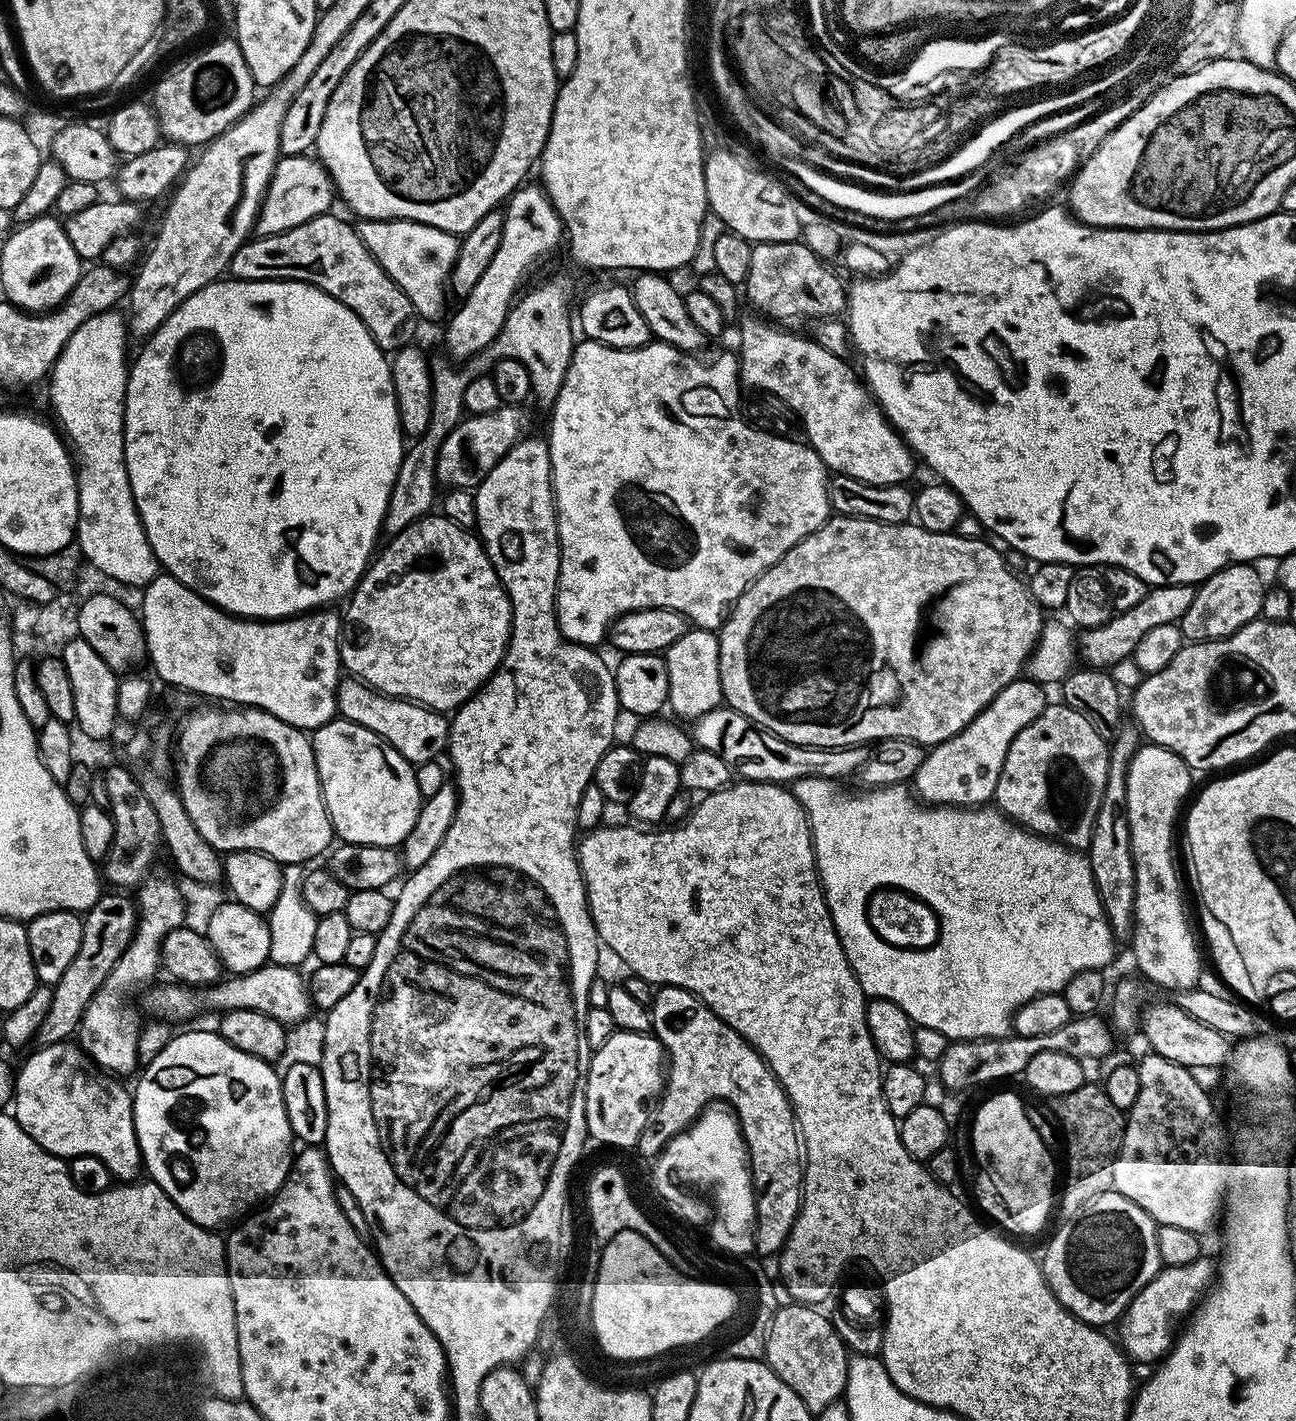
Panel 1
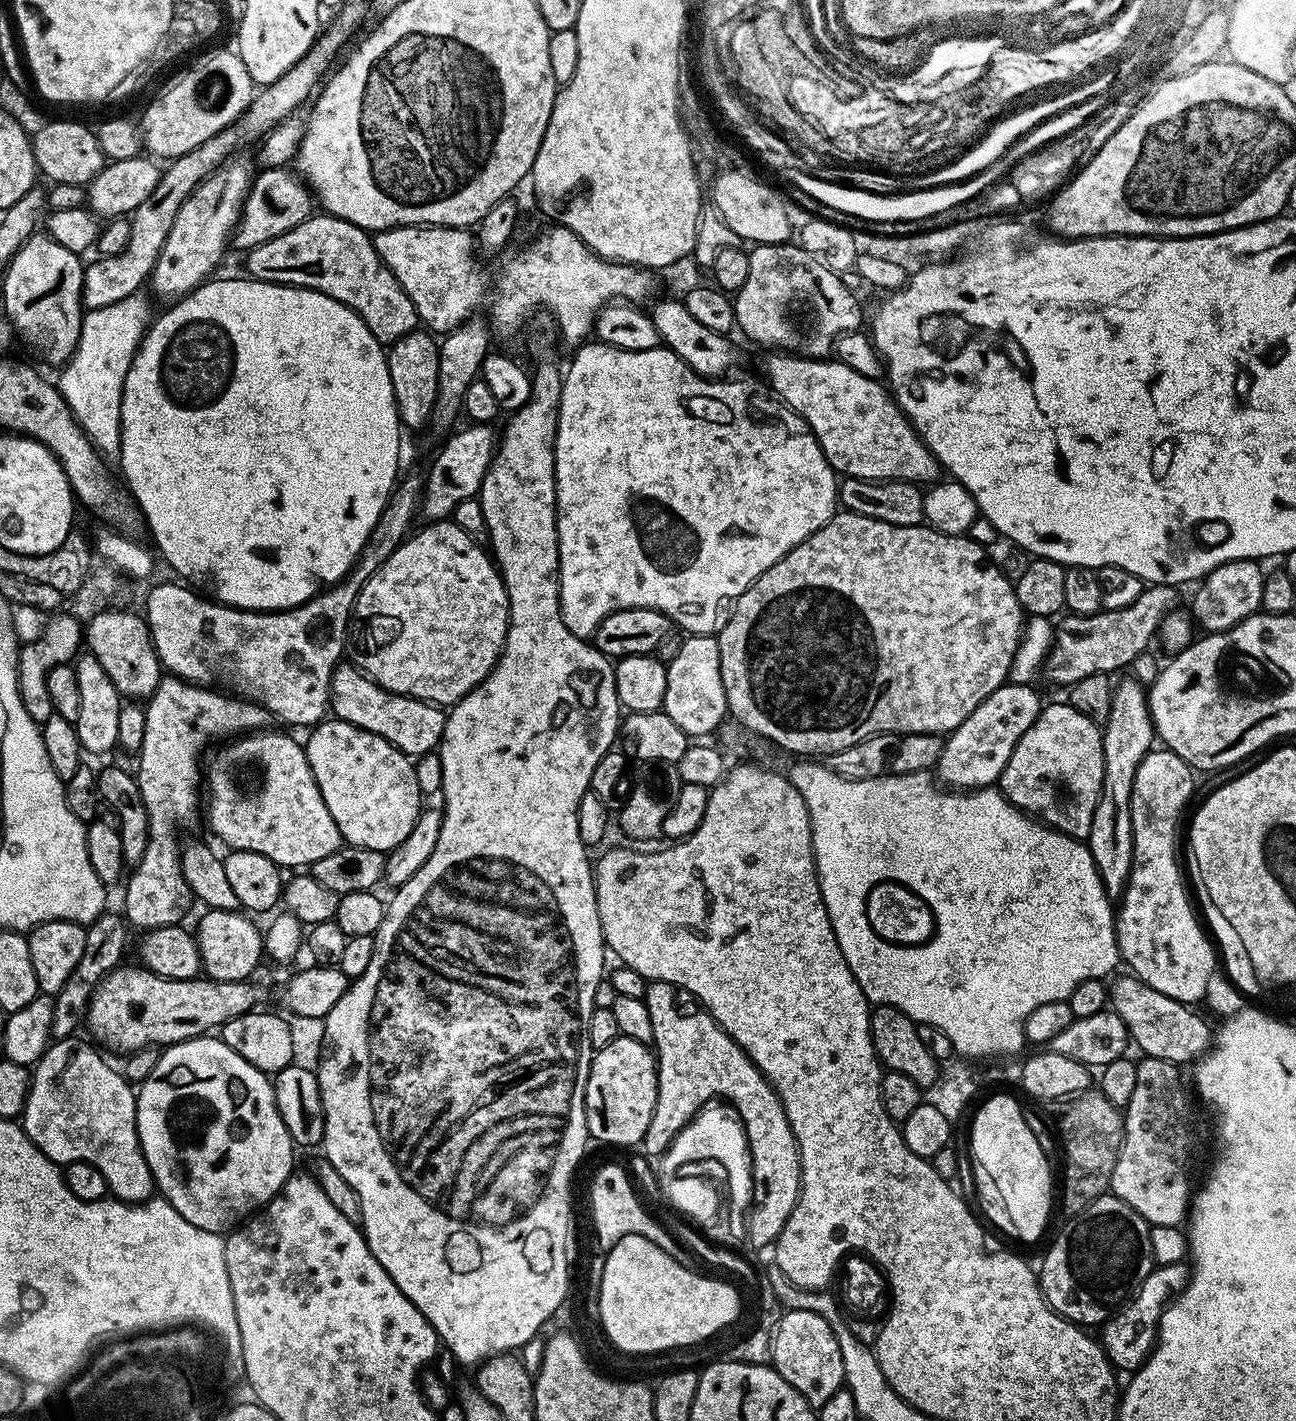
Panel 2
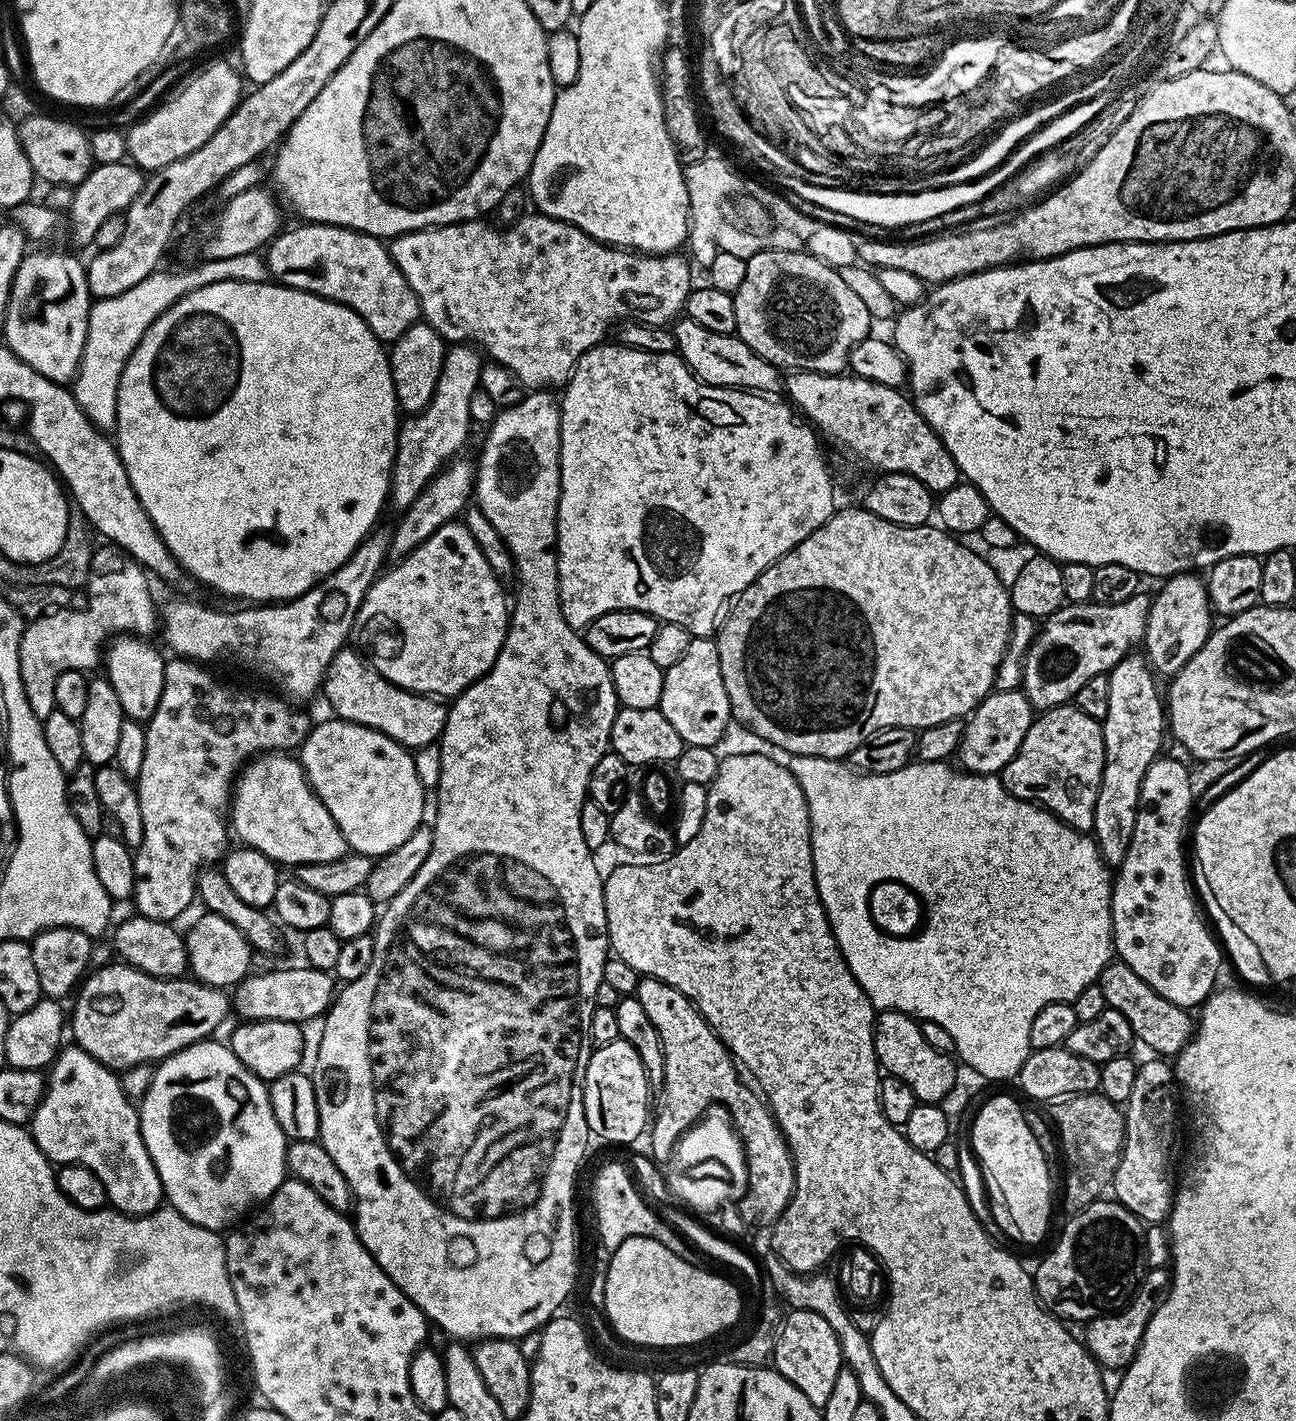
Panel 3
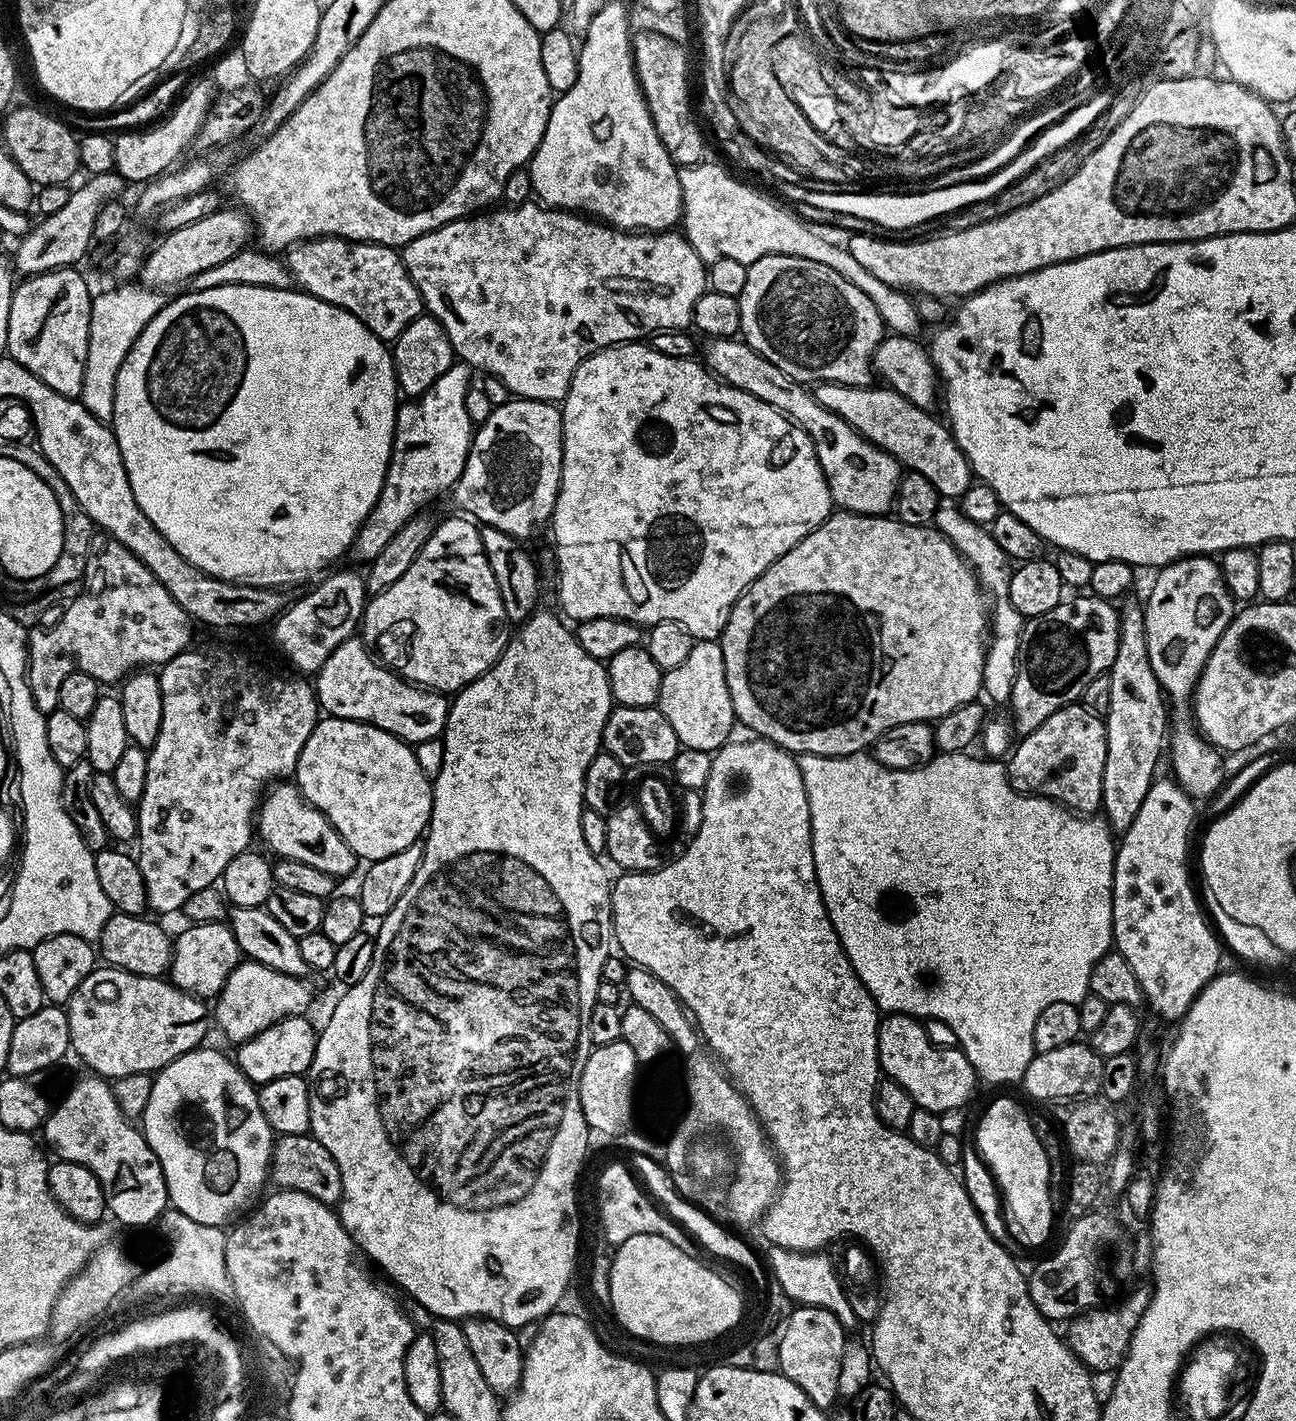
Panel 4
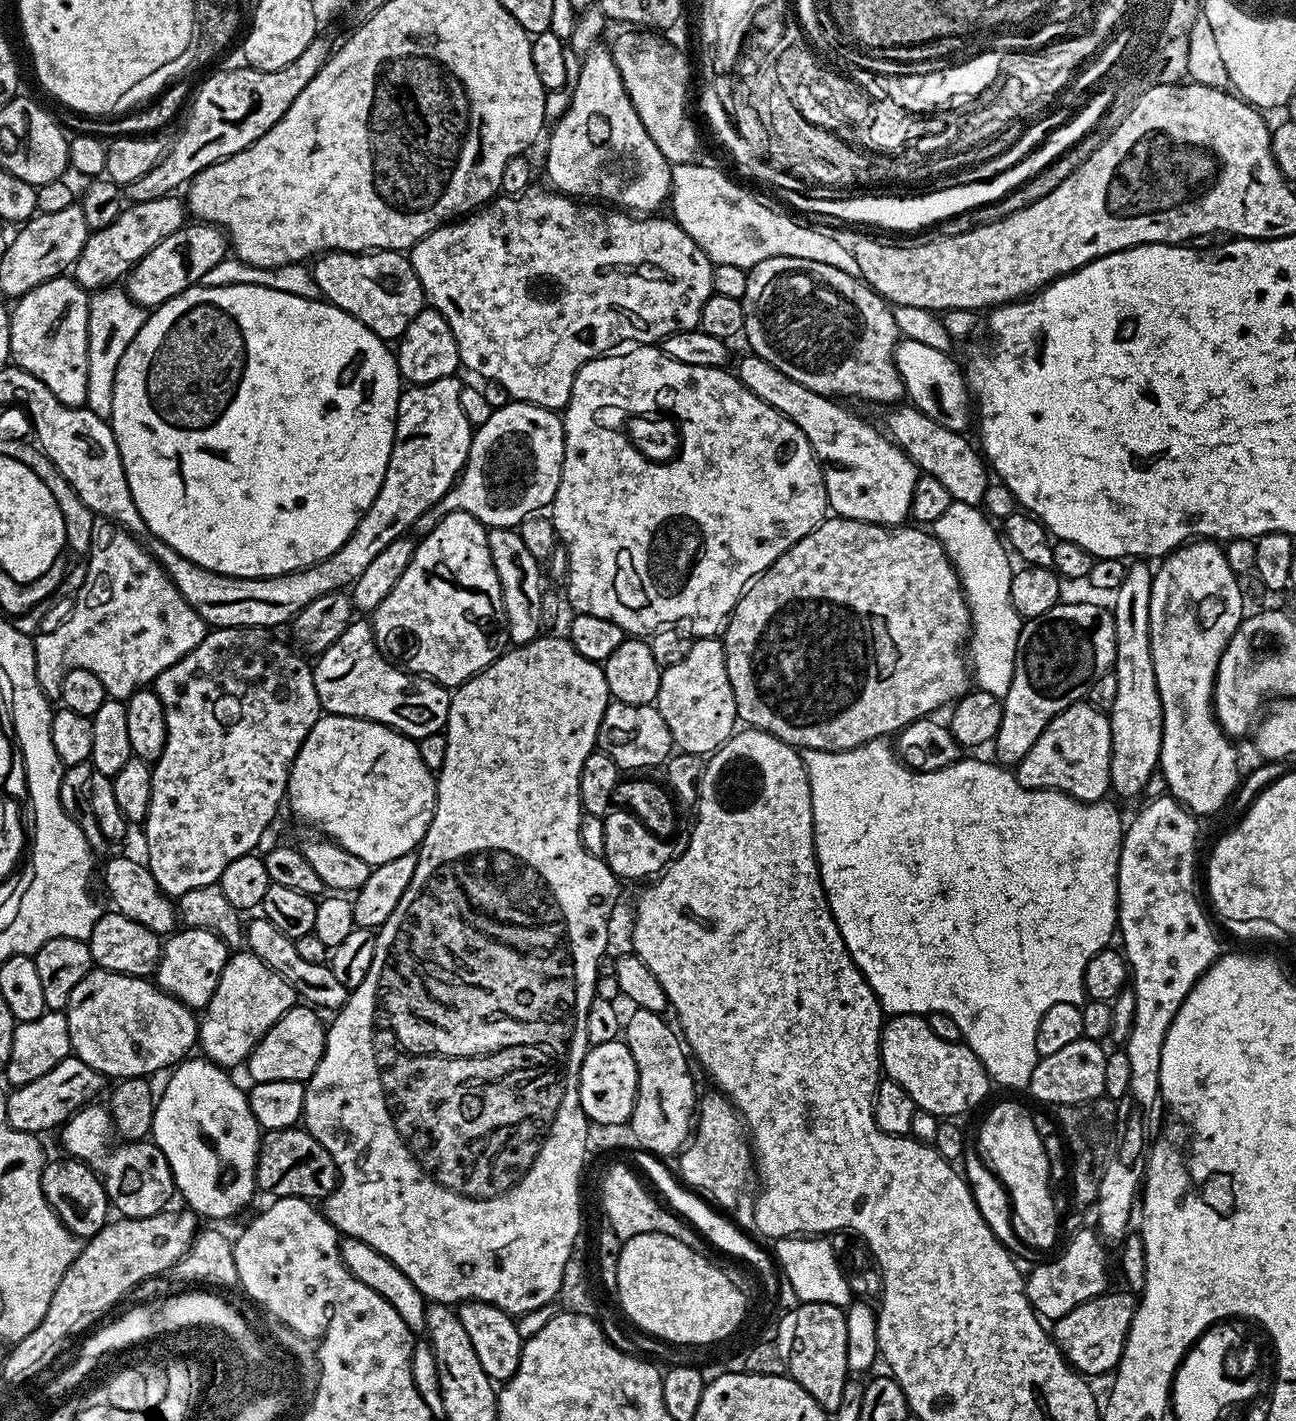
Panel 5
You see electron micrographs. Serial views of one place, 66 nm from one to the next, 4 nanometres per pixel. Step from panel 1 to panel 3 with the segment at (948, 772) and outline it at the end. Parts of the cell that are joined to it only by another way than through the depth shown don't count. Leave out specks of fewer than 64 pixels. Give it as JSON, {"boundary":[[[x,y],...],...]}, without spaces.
{"boundary":[[[993,690],[967,717],[964,733],[960,739],[958,764],[965,772],[976,772],[979,776],[990,776],[1004,771],[1005,766],[1018,754],[1026,730],[1030,730],[1034,719],[1032,703],[1023,691],[1001,692]]]}

